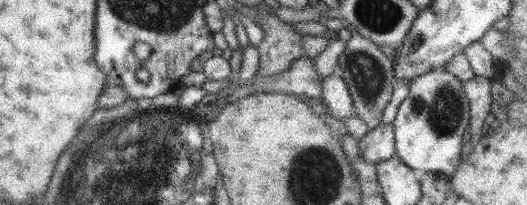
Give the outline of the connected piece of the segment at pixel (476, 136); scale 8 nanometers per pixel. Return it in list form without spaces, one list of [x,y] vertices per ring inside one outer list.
[[[474,76],[463,83],[463,94],[470,113],[468,128],[472,147],[482,137],[481,128],[485,116],[490,112],[490,105],[495,105],[495,99],[490,99],[490,86],[493,86],[492,80],[481,76]]]

